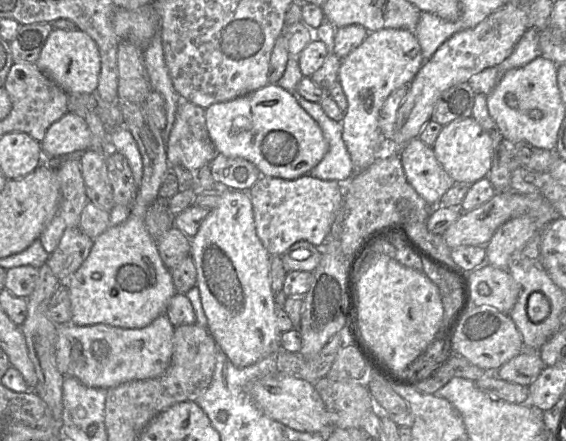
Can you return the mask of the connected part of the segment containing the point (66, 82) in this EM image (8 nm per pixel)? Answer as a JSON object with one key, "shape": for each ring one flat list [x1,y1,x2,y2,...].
{"shape":[[53,28,35,64,68,94,96,93,101,71,100,53,96,42,80,29]]}

